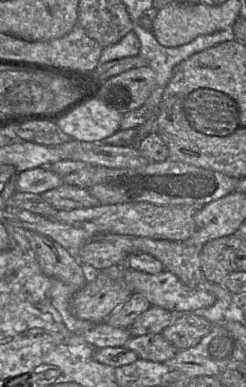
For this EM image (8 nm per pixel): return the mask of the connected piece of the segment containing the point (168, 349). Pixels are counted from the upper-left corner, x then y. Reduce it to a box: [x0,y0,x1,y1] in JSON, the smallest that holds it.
[124,333,179,363]

